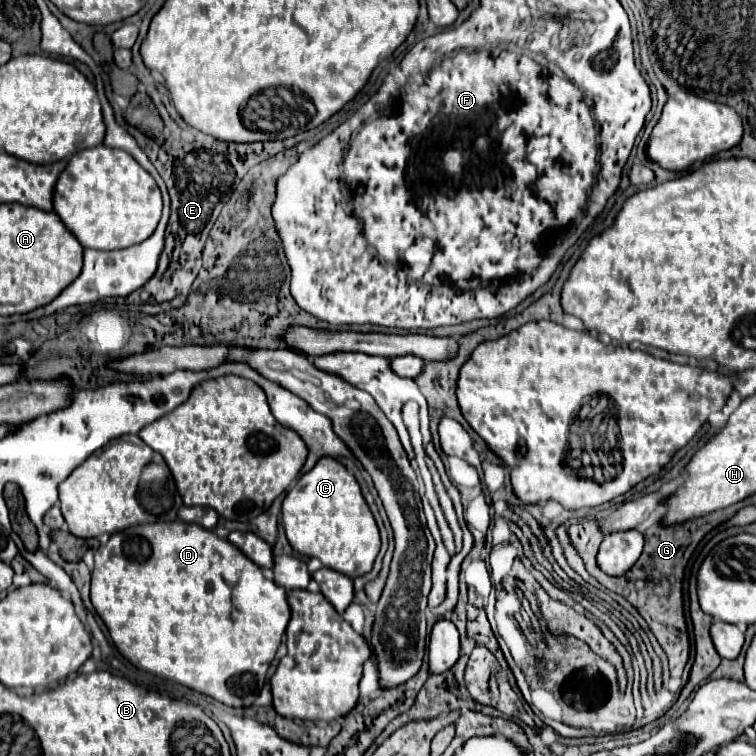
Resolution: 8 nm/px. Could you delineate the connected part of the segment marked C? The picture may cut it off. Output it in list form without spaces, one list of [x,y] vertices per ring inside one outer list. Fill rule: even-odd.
[[[320,458],[316,466],[288,490],[282,502],[282,524],[290,546],[298,554],[318,558],[326,568],[350,578],[370,572],[380,550],[378,526],[362,498],[360,486],[334,458]]]

